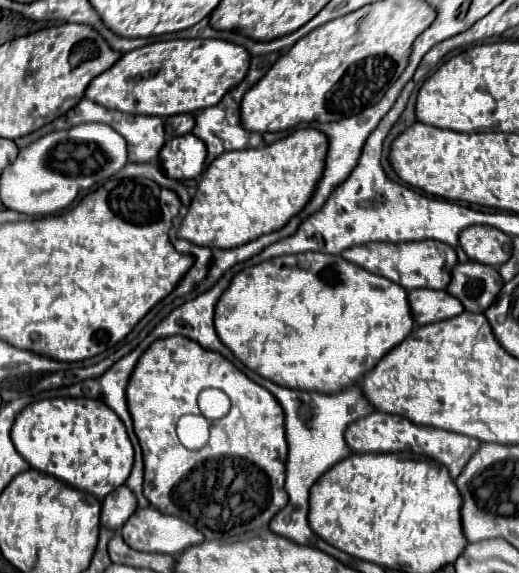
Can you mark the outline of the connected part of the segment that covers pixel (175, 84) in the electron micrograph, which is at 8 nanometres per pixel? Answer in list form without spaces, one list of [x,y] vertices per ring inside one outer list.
[[[223,39],[159,41],[123,53],[121,59],[109,71],[105,71],[105,75],[99,75],[95,77],[95,81],[91,81],[85,97],[107,109],[119,109],[123,113],[141,113],[141,115],[159,115],[159,117],[193,113],[203,107],[213,107],[215,103],[219,103],[219,99],[223,99],[223,95],[231,91],[231,87],[237,87],[243,81],[243,75],[247,75],[249,65],[251,65],[251,55],[245,51],[245,47]]]

